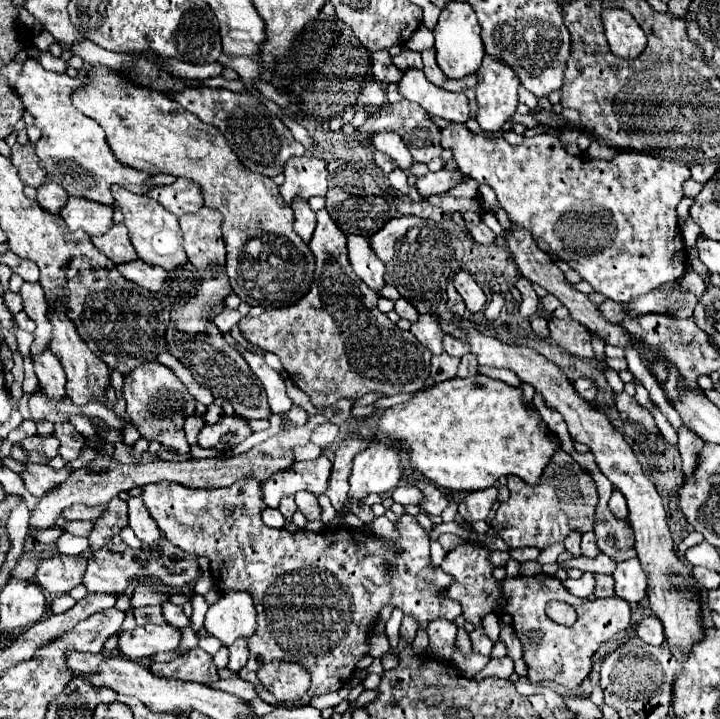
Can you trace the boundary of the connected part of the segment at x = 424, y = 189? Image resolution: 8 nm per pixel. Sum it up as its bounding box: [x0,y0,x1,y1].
[417,171,461,199]

